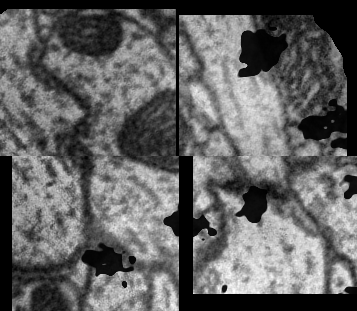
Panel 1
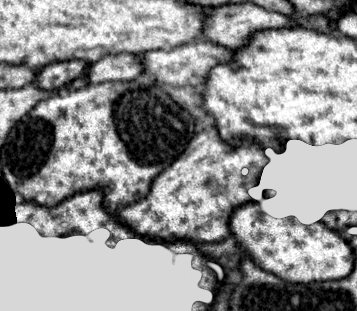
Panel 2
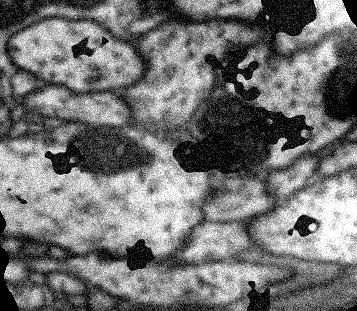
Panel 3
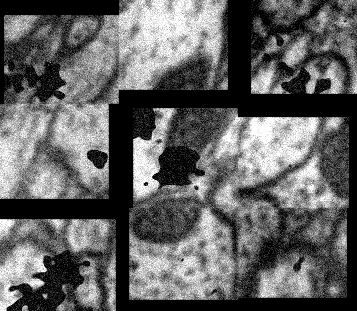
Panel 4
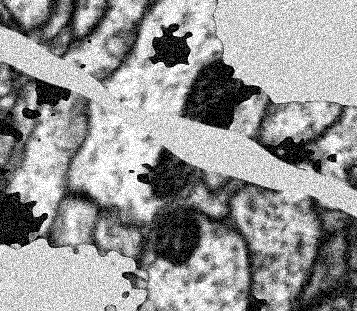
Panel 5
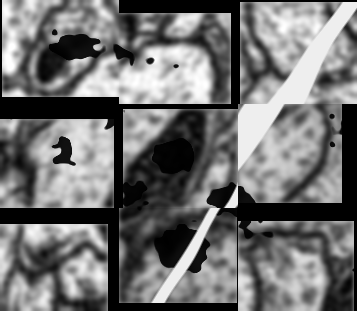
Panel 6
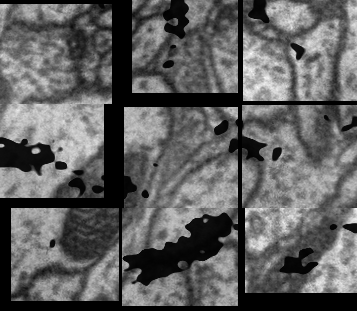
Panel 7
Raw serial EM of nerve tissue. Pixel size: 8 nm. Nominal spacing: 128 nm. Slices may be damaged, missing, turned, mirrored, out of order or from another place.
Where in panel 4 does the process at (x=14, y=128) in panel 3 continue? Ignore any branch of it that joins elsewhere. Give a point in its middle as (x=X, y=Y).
(x=259, y=27)

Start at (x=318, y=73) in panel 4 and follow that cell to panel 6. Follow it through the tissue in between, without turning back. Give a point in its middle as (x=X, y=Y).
(x=285, y=150)

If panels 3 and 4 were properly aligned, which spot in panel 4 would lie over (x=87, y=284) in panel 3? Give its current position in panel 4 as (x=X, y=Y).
(x=89, y=30)

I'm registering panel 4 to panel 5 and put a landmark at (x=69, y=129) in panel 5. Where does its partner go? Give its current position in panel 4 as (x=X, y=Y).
(x=37, y=126)

